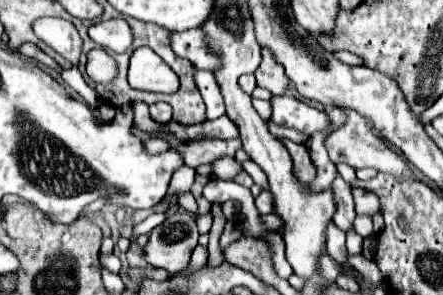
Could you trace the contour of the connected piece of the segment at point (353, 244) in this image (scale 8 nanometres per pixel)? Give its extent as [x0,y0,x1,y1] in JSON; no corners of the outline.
[347,231,363,255]

